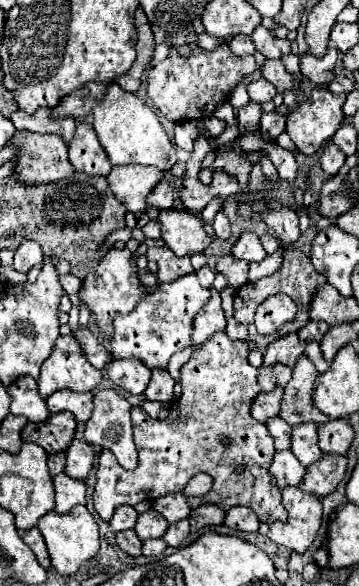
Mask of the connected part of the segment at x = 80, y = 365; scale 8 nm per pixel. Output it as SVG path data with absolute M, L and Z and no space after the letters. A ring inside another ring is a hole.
M68 335L56 339L52 355L42 365L38 389L46 399L50 393L60 389L70 389L76 393L94 391L100 381L102 373L88 363L78 341Z

